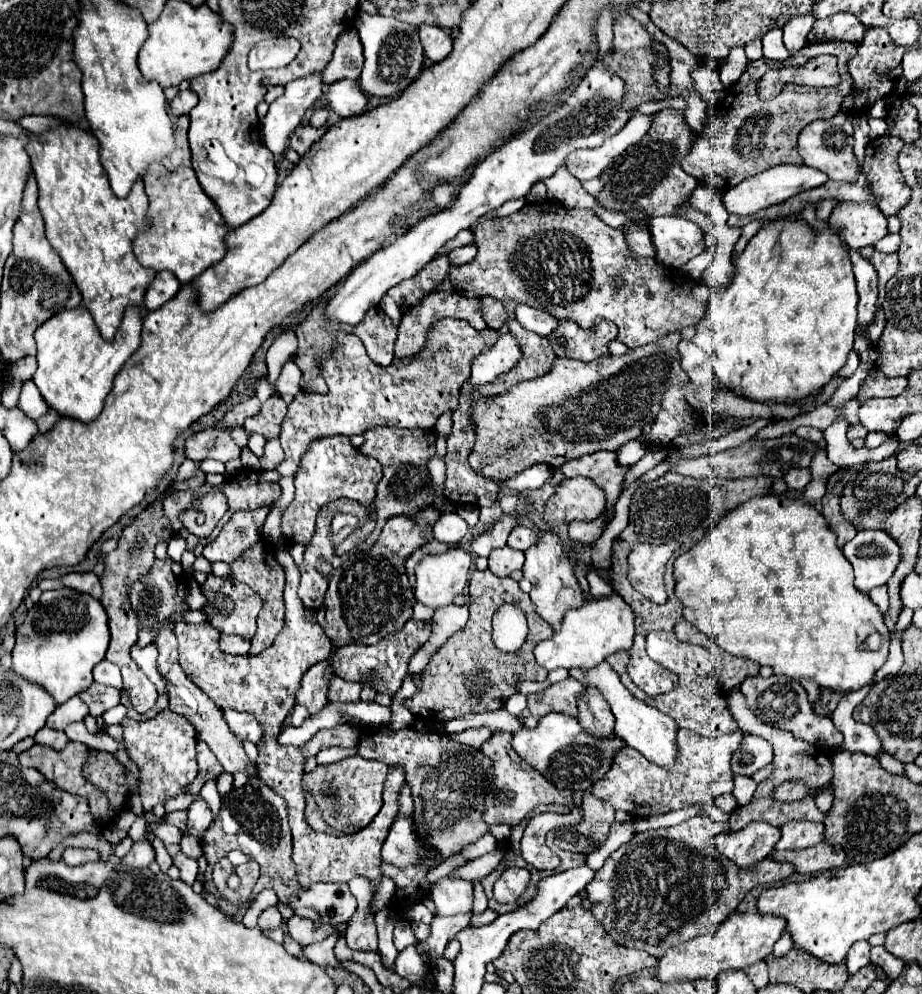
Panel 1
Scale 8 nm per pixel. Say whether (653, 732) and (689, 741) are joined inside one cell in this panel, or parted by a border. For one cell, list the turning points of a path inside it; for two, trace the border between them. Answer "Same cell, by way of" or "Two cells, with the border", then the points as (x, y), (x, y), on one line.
Two cells, with the border (627, 747), (637, 750), (648, 762), (656, 764), (656, 766), (662, 768), (677, 767), (680, 757), (680, 749), (677, 745), (679, 729)

